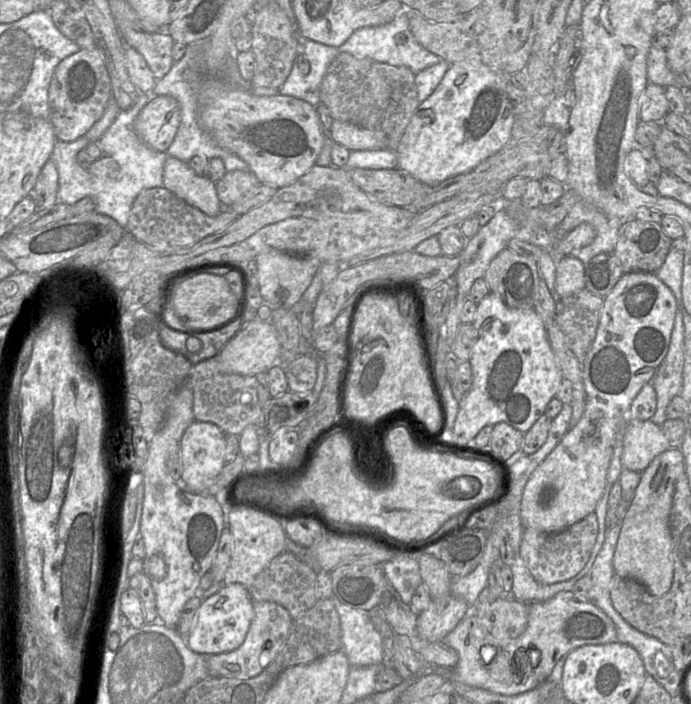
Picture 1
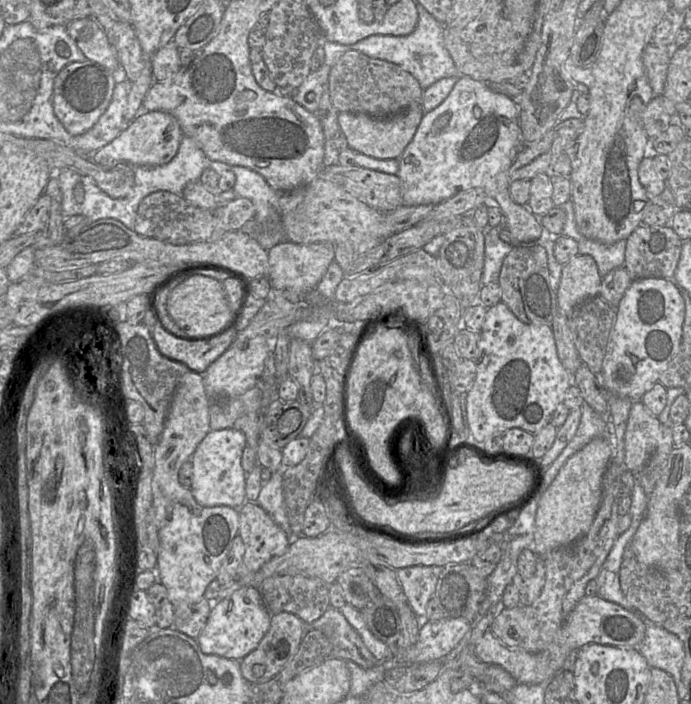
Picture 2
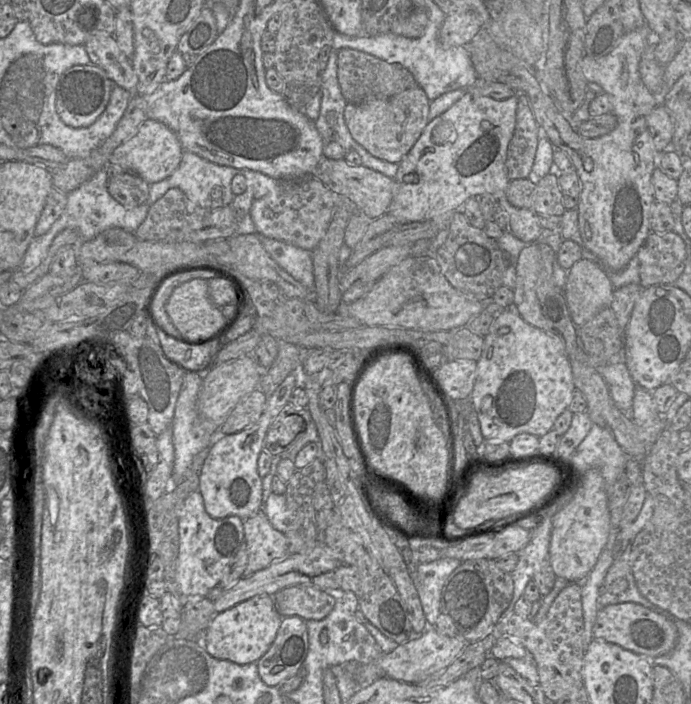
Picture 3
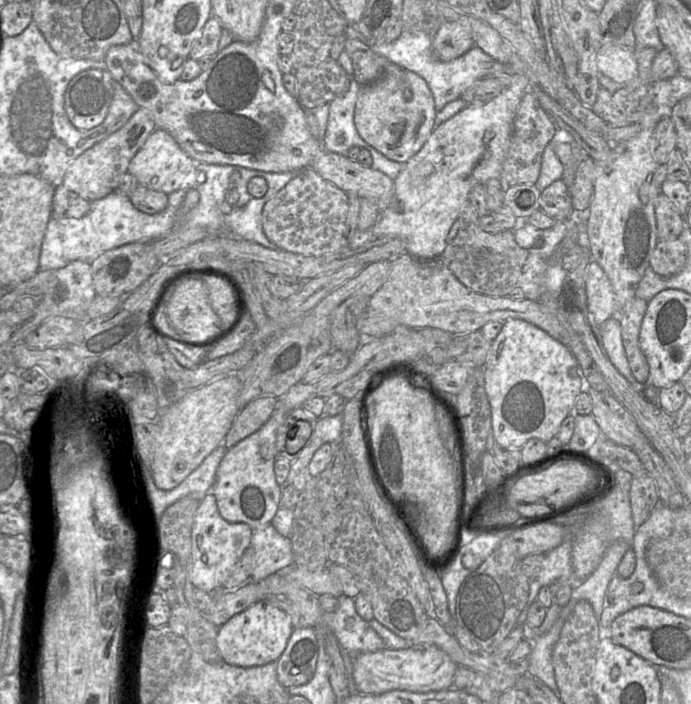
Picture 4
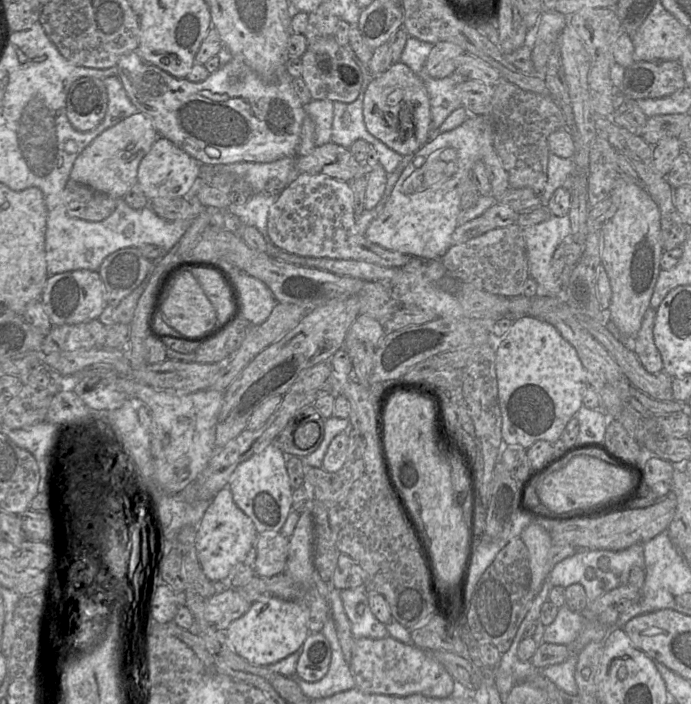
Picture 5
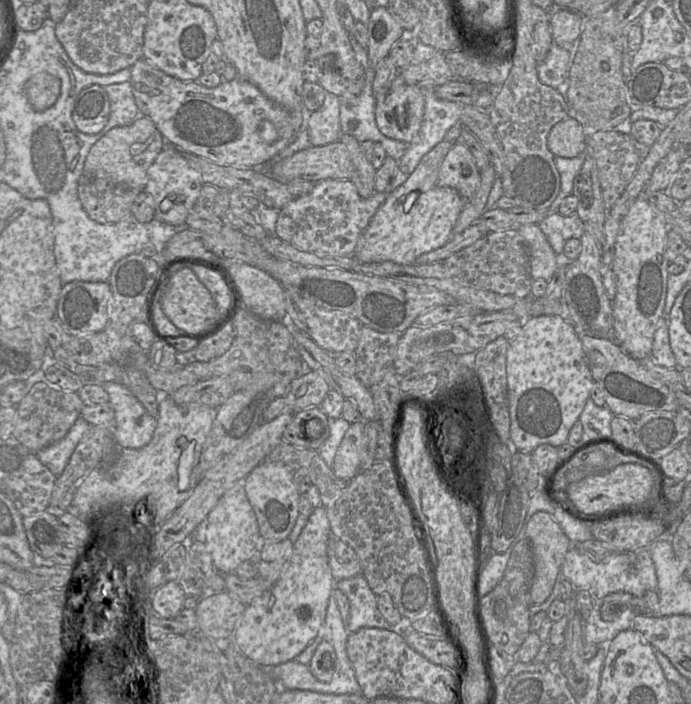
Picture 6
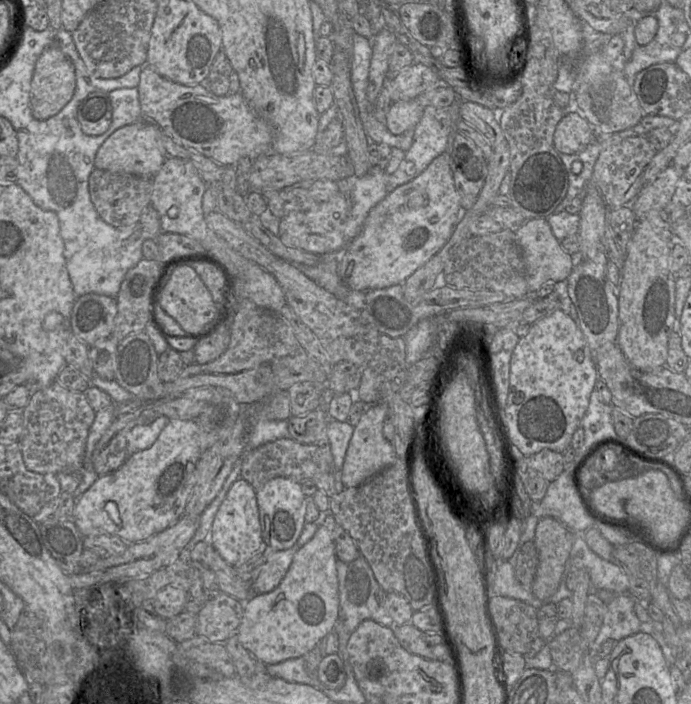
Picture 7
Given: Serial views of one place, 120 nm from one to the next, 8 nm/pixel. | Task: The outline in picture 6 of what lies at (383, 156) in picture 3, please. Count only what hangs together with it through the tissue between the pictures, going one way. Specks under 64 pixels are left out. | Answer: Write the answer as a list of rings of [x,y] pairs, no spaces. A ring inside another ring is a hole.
[[[399,76],[389,90],[377,96],[376,124],[385,136],[410,143],[418,133],[424,114],[423,90],[409,85]]]

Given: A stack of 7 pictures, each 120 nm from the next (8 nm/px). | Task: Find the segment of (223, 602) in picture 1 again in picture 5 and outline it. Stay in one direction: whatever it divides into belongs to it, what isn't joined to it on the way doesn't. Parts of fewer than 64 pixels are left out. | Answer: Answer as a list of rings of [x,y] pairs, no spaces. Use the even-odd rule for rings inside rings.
[[[279,598],[263,599],[261,601],[256,601],[254,603],[251,603],[250,608],[248,609],[248,611],[245,614],[243,614],[241,617],[234,620],[233,622],[231,622],[230,625],[228,626],[228,628],[225,630],[225,636],[226,636],[229,644],[233,648],[233,650],[240,657],[242,657],[249,663],[256,665],[256,666],[269,666],[271,664],[274,664],[286,657],[290,656],[294,652],[299,651],[301,649],[305,639],[307,638],[307,636],[310,633],[315,633],[313,631],[309,631],[308,621],[309,621],[309,609],[305,605],[305,603],[300,603],[299,601],[288,601],[288,600],[283,600],[283,599],[279,599]]]

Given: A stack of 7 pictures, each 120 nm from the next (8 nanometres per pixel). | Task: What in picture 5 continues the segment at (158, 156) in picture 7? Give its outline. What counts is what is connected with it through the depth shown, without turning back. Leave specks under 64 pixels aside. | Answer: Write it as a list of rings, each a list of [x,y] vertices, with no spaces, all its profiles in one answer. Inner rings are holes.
[[[138,111],[95,138],[74,161],[70,179],[115,199],[123,198],[137,183],[139,164],[159,136],[152,120]]]

